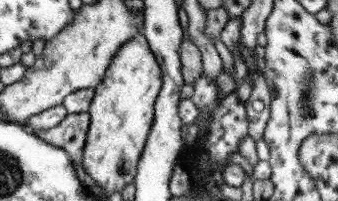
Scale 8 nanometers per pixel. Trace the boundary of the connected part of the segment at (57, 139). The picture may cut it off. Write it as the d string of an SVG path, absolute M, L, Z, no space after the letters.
M88 112L72 113L66 114L57 126L47 130L34 130L32 134L54 147L62 148L70 156L74 167L81 167L88 126Z

